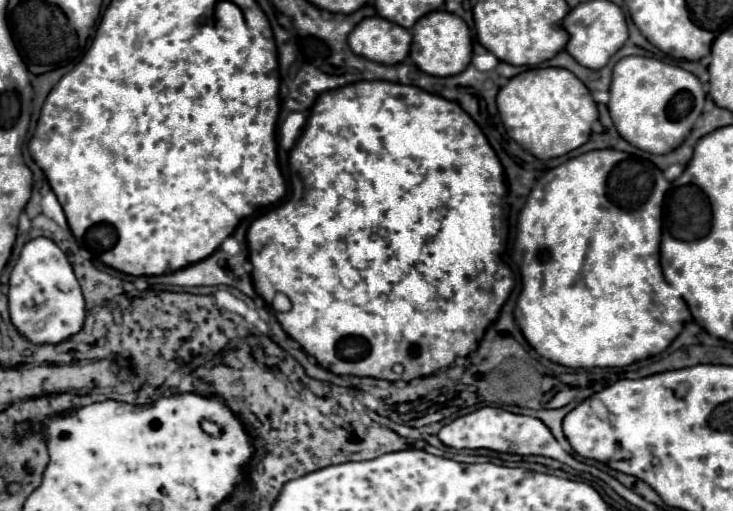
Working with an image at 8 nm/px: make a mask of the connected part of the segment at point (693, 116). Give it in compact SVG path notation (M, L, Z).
M625 56L613 68L609 114L617 132L635 148L651 154L675 150L693 128L705 104L699 78L679 66L649 56Z

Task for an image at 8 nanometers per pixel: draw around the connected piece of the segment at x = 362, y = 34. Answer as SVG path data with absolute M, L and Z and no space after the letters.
M373 16L365 18L353 28L349 46L357 56L391 66L407 58L411 34L407 28L399 28L399 24L391 24L381 16Z

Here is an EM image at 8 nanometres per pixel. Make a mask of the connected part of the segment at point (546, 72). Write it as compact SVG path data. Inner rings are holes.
M539 68L517 74L499 90L497 108L507 134L541 160L557 158L583 146L597 120L597 104L591 92L565 68Z

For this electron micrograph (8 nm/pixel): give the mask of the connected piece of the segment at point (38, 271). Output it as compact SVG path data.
M35 238L27 242L21 250L21 256L11 272L9 278L9 316L17 332L33 342L33 344L59 344L67 340L69 336L77 334L85 322L85 300L81 294L81 287L74 274L67 256L61 252L61 248L49 240L49 238Z

